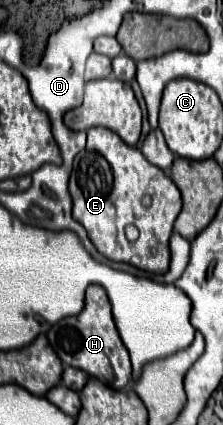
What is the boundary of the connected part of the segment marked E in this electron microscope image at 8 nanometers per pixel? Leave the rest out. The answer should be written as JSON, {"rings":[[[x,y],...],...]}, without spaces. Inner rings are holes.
{"rings":[[[92,127],[88,129],[88,143],[84,151],[76,157],[74,171],[70,177],[70,195],[74,201],[72,215],[78,223],[82,223],[88,231],[88,237],[92,239],[94,247],[108,259],[112,261],[124,261],[130,265],[136,265],[138,269],[146,269],[152,273],[166,273],[170,265],[170,249],[168,249],[168,239],[172,233],[172,225],[182,209],[182,199],[180,191],[174,185],[174,181],[156,165],[148,163],[146,157],[136,149],[126,145],[114,131],[106,127]],[[150,195],[152,203],[150,207],[142,205],[142,199]],[[126,225],[136,225],[140,231],[140,237],[132,243],[124,235]]]}

